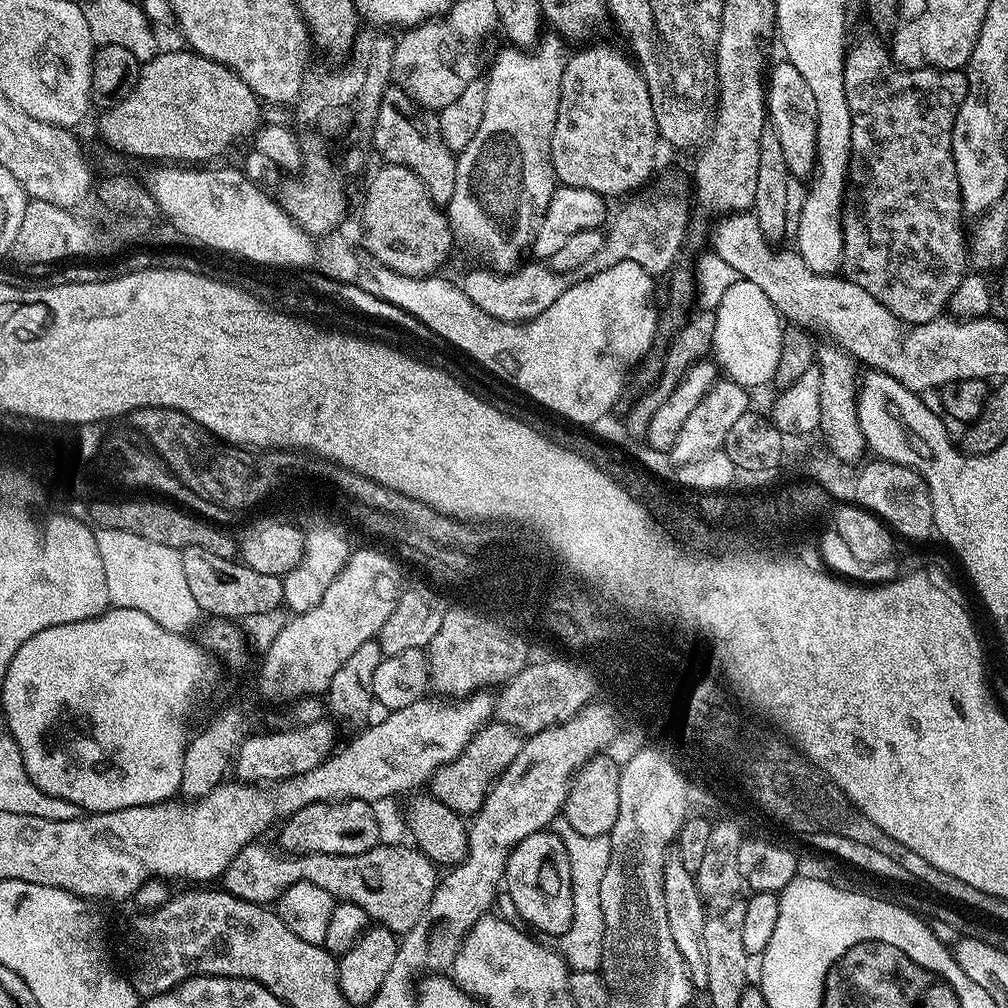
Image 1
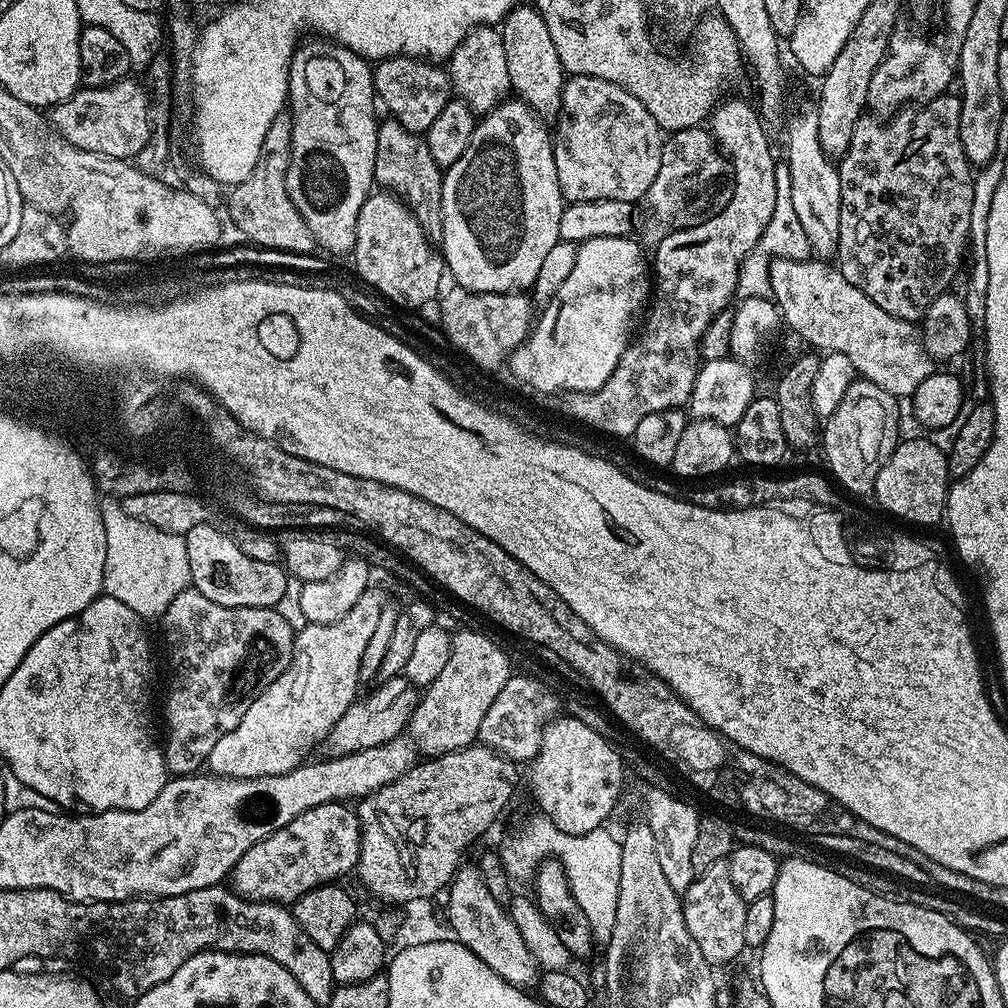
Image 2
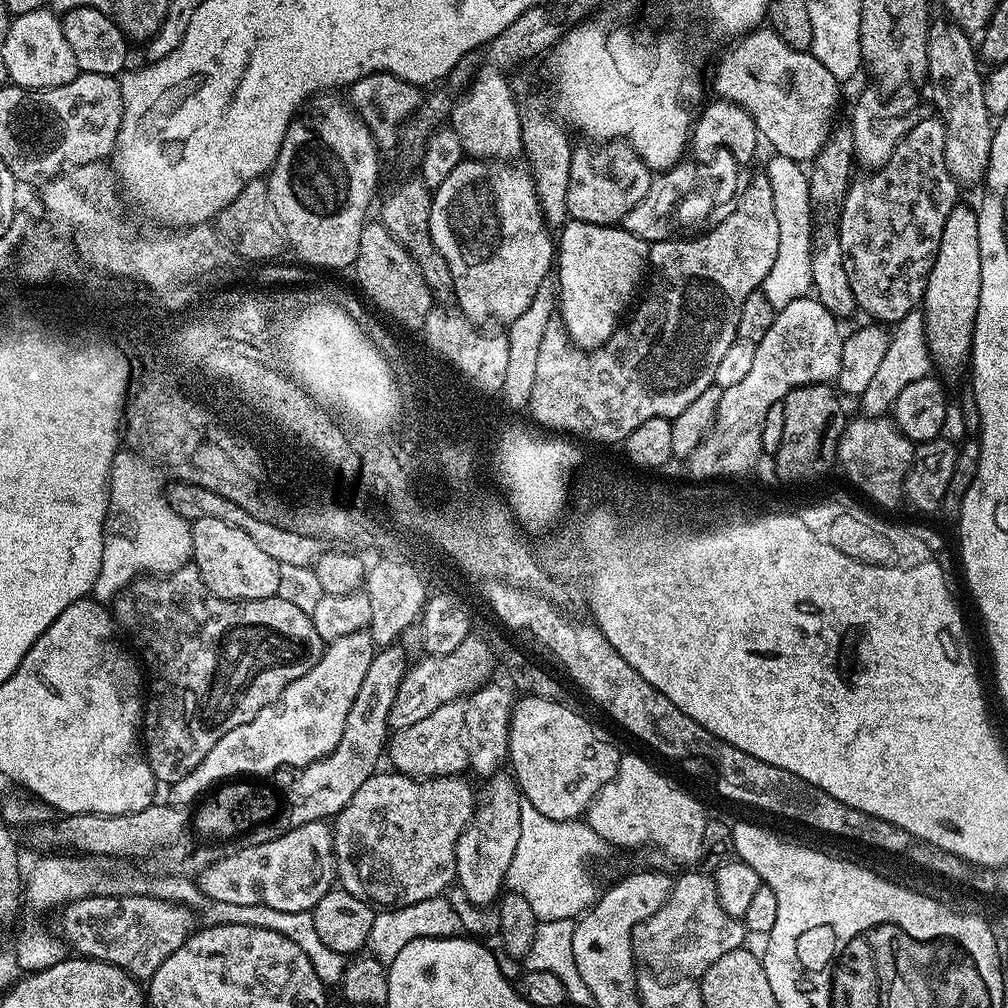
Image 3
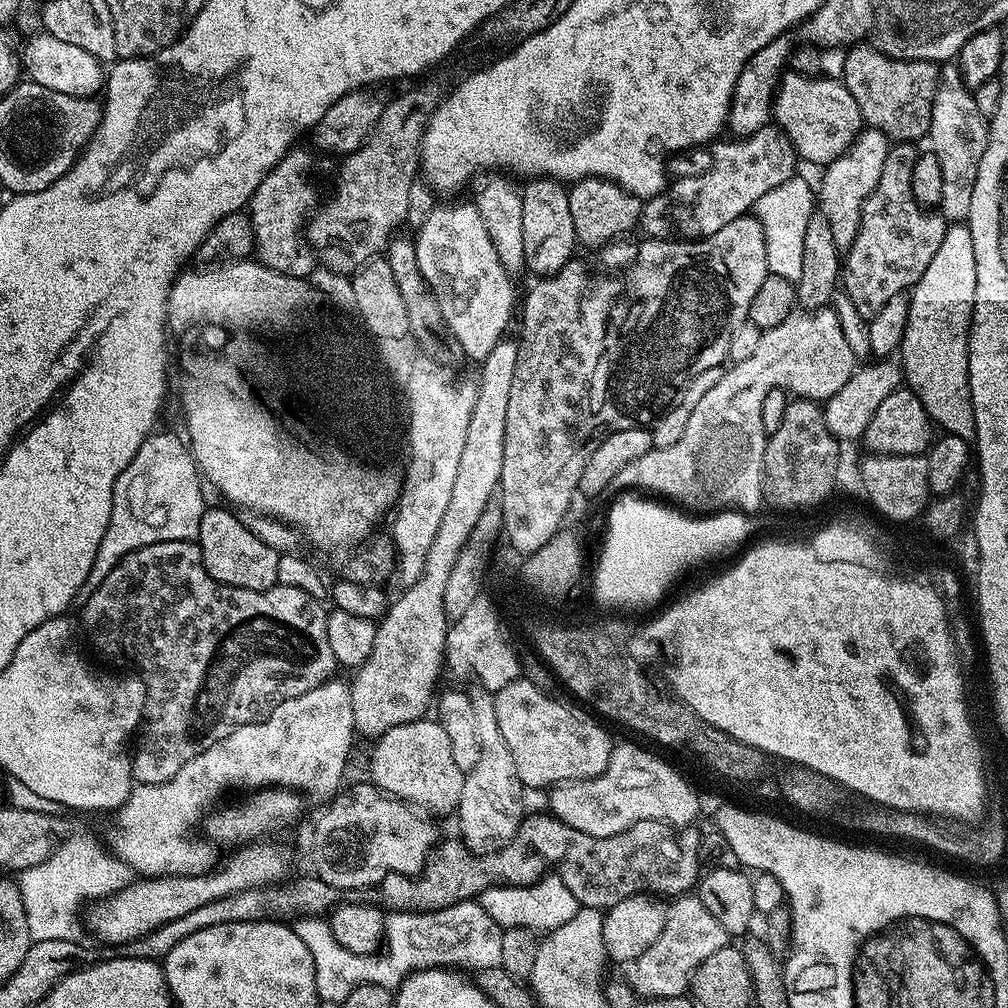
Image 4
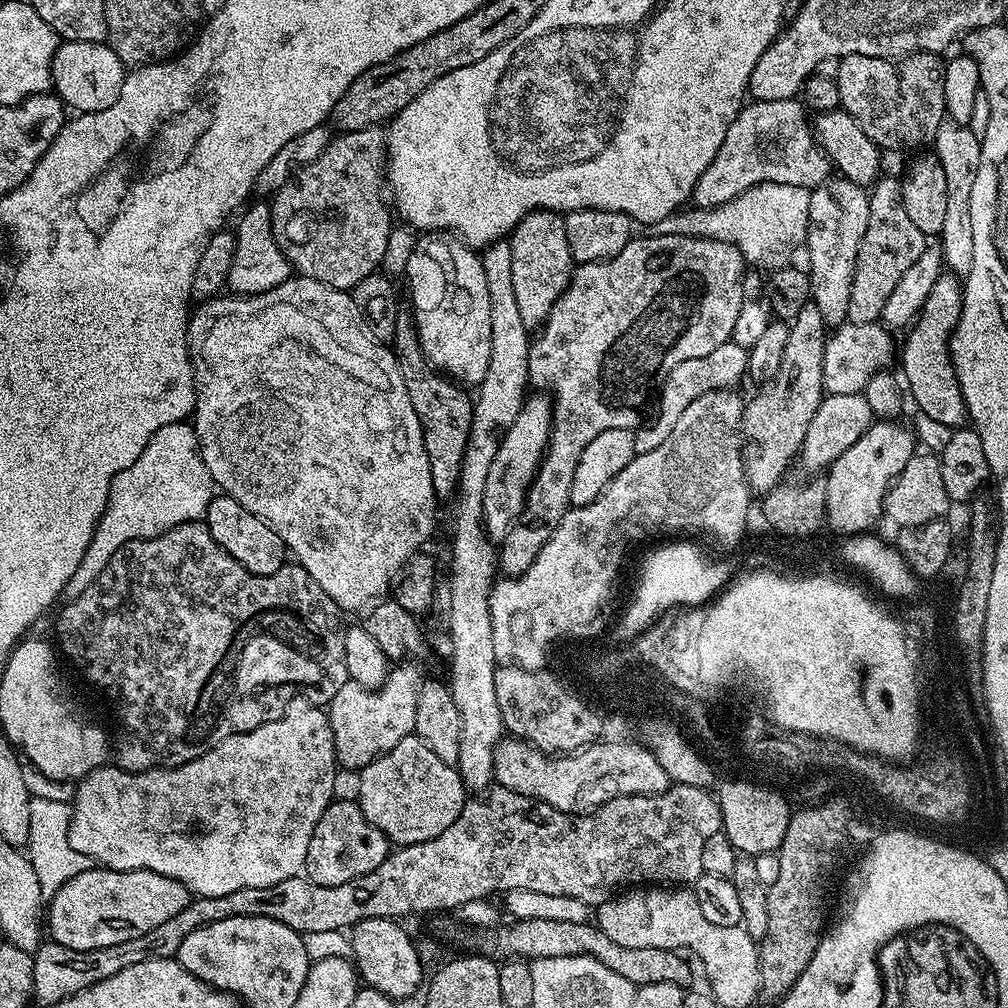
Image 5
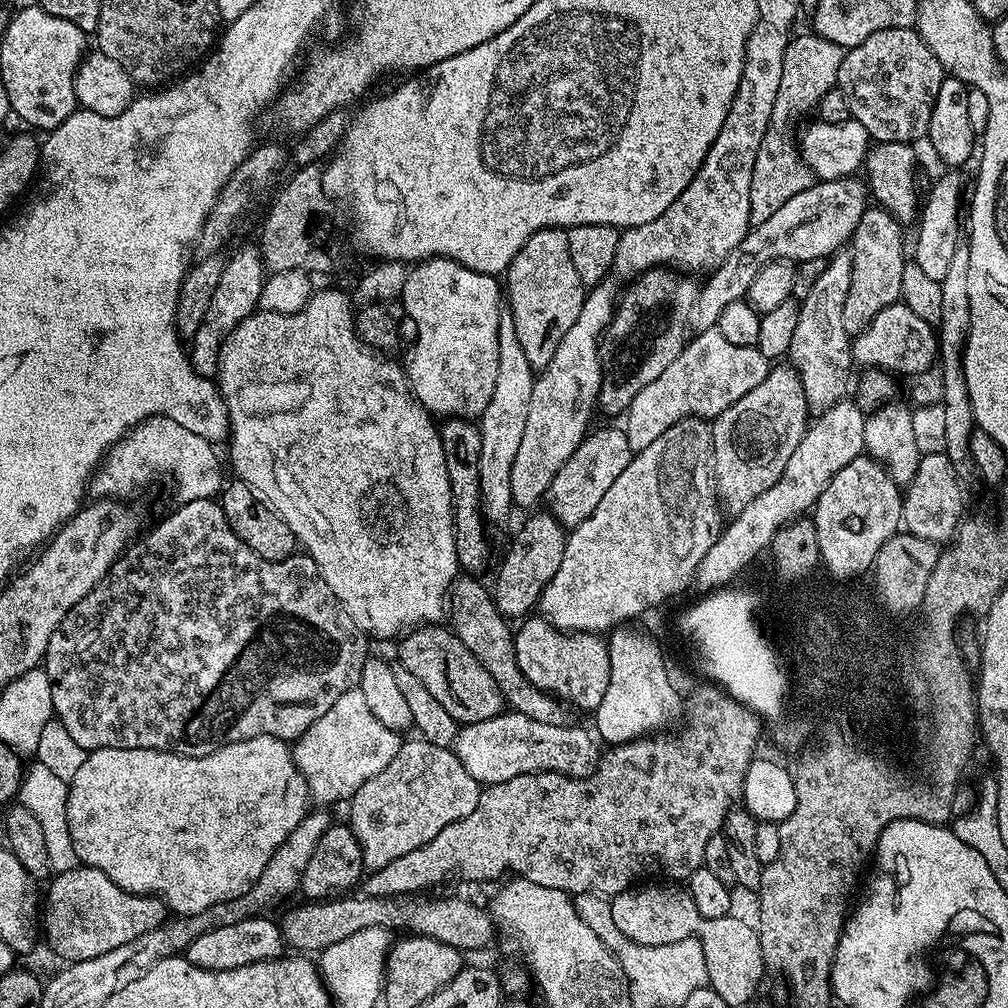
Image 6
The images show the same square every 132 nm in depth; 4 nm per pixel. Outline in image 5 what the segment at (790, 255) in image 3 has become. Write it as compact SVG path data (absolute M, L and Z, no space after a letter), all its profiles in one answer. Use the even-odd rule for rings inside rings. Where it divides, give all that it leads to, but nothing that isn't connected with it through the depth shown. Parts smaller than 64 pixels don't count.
M781 182L758 184L738 194L732 201L708 210L681 210L647 225L650 236L706 236L709 240L730 242L752 264L768 264L795 244L803 245L808 234L811 191Z

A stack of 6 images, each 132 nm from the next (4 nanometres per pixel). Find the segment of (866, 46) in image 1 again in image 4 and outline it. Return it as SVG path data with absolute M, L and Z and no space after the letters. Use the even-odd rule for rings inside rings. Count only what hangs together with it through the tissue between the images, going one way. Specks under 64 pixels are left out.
M912 142L889 147L878 186L862 206L858 234L842 260L842 291L854 302L854 310L866 318L878 314L890 298L913 289L942 243L946 227L943 215L936 210L927 212L912 193L916 148Z

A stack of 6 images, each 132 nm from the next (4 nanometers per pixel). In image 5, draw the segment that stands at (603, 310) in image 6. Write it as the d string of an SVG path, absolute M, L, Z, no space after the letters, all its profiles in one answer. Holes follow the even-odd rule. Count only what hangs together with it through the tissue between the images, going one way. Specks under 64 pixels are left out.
M536 394L533 400L532 397L525 399L518 418L503 433L498 450L494 454L494 462L490 462L490 474L486 474L486 490L482 494L482 514L485 533L493 542L504 540L515 520L520 517L520 511L524 508L528 497L528 488L532 485L532 479L536 476L544 460L544 452L548 448L548 436L552 432L552 405L540 396L543 395Z

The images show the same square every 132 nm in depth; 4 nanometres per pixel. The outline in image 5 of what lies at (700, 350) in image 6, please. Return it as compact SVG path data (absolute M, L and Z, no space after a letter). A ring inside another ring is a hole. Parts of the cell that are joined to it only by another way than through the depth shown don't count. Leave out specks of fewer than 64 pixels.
M731 342L718 346L718 350L710 350L710 354L702 354L702 358L690 358L674 366L674 370L670 370L670 374L664 380L664 387L658 393L660 405L656 408L656 417L649 424L647 421L643 426L635 429L634 450L636 454L646 454L646 450L654 450L661 442L666 442L670 430L674 430L678 418L682 418L686 406L690 406L694 398L702 398L702 394L707 392L731 389L736 386L732 384L745 379L747 371L747 351L742 346Z

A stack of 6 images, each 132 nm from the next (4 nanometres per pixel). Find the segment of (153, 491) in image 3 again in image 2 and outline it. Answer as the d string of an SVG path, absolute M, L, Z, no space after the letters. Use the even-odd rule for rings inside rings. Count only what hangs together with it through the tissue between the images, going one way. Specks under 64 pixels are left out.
M104 498L100 501L102 526L106 526L106 566L104 567L103 595L118 598L130 610L134 610L142 618L148 616L163 617L166 606L178 598L183 588L189 587L192 575L190 574L190 558L186 558L186 542L178 532L163 532L146 522L138 522L138 518L130 518L126 514L123 503L116 498Z

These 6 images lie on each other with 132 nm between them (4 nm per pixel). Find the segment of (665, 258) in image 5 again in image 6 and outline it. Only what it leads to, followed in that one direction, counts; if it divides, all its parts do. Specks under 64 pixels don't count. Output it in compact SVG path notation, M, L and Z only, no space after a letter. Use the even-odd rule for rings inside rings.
M667 266L663 268L650 268L641 272L631 281L628 289L621 291L618 296L616 313L612 315L612 321L600 341L600 394L598 397L599 411L609 412L616 416L627 413L630 402L642 390L642 386L650 386L678 354L682 354L685 344L690 339L690 314L694 310L694 302L698 298L701 285L695 283L691 275L679 270L673 270ZM547 510L535 512L533 511L533 516L517 530L516 537L513 538L512 545L509 546L508 553L496 572L494 597L497 610L505 618L527 617L531 613L528 611L531 608L533 611L539 605L544 587L550 582L550 578L554 578L554 574L558 572L558 565L562 562L566 539L564 525L558 523L555 516Z

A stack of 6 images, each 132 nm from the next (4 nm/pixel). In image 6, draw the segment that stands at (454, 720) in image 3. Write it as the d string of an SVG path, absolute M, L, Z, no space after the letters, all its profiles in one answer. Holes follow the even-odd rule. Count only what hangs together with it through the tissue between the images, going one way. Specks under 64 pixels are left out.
M405 739L394 759L370 782L362 782L347 805L346 820L362 850L365 869L381 868L418 846L426 846L450 822L466 818L478 806L482 786L462 766L455 751L415 739Z

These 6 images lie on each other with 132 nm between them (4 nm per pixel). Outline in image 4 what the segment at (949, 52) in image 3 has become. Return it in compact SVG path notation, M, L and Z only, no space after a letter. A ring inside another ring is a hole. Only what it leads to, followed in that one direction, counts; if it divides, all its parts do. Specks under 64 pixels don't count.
M948 62L939 69L934 90L934 102L930 114L927 139L932 140L932 152L940 167L939 211L945 221L967 221L970 198L974 198L974 182L978 178L978 166L988 141L989 121L978 110L972 92L964 87L964 79L955 63Z

